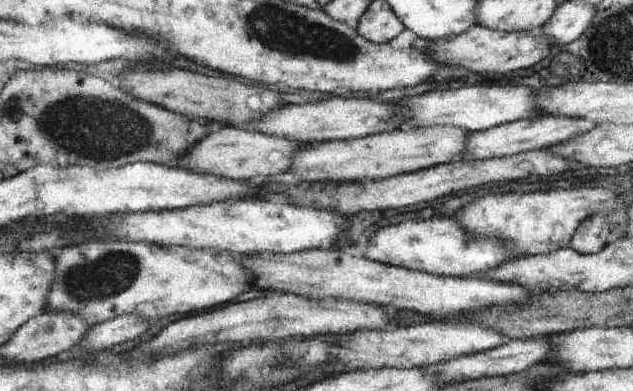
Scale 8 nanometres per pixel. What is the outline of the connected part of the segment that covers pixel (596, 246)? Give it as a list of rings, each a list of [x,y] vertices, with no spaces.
[[[598,212],[590,215],[581,222],[573,237],[573,245],[577,252],[583,254],[595,254],[604,249],[606,239],[610,235],[612,225],[606,222],[606,214]]]

